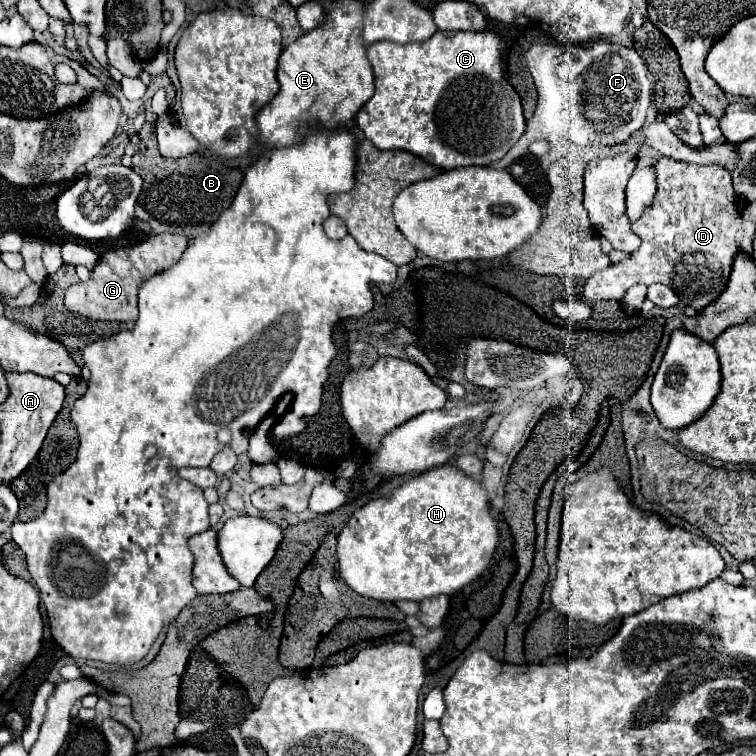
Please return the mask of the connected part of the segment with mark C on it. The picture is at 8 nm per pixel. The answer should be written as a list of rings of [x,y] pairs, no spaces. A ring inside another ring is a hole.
[[[436,32],[422,44],[376,42],[368,46],[368,60],[376,76],[374,96],[356,114],[356,124],[378,150],[406,150],[426,162],[454,170],[462,166],[490,166],[526,132],[520,96],[506,82],[500,60],[500,38],[494,32]]]

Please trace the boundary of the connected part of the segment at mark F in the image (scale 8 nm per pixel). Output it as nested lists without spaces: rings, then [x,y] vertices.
[[[594,42],[584,46],[534,44],[526,52],[526,62],[538,90],[536,110],[528,126],[538,126],[538,140],[564,138],[576,146],[616,146],[624,144],[642,128],[650,104],[650,80],[646,78],[646,64],[636,50],[610,42]]]

